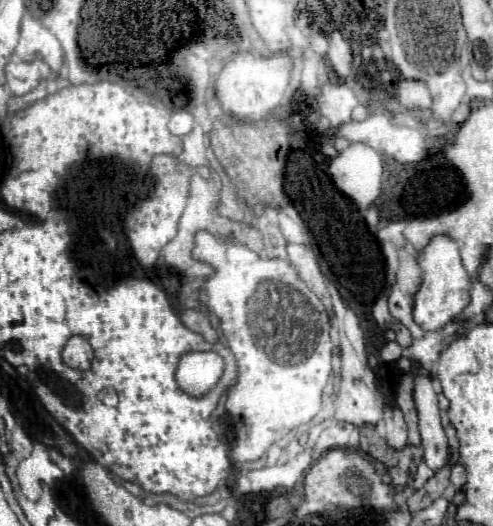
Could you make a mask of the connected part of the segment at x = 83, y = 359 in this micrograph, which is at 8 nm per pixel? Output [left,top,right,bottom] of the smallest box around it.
[62,335,94,369]

